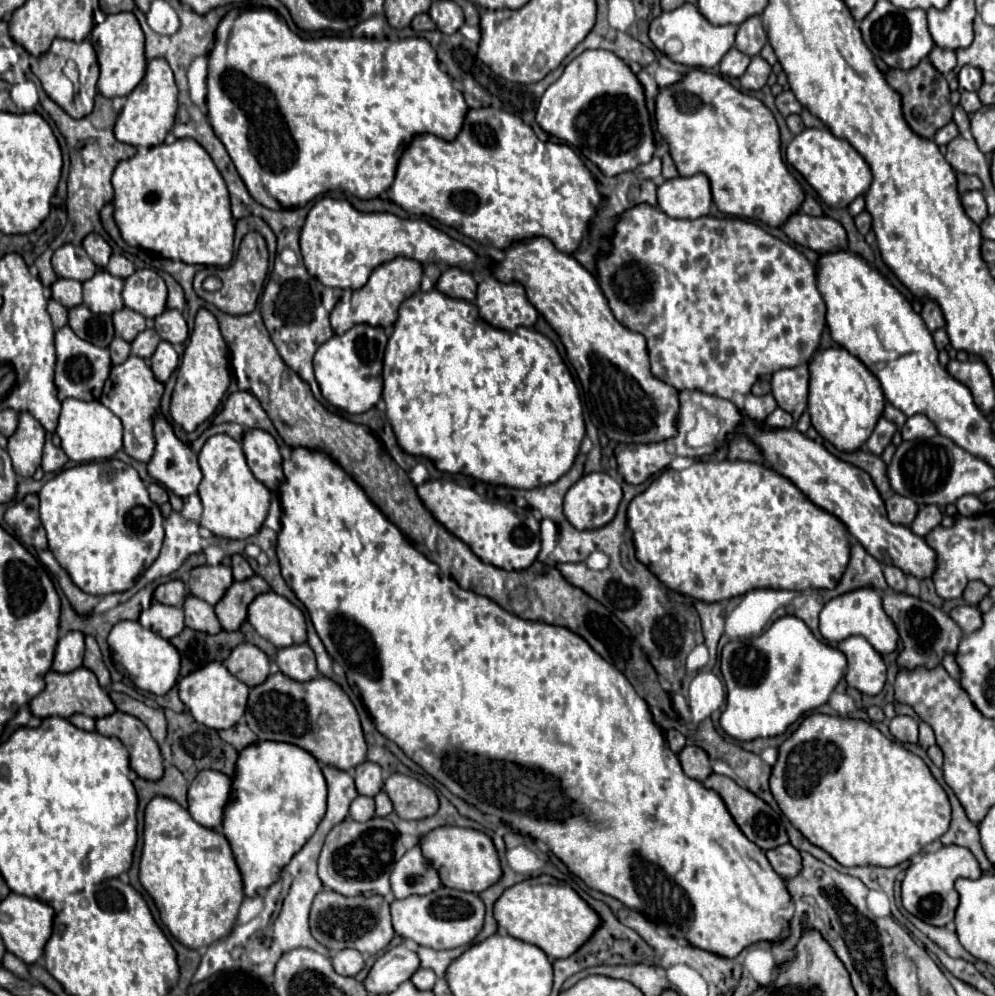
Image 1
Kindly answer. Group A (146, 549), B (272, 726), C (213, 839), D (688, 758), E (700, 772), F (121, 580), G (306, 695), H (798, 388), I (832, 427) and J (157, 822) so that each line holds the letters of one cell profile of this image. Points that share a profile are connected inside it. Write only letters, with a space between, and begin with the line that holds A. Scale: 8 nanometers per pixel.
A F
B G
C J
D E
H
I

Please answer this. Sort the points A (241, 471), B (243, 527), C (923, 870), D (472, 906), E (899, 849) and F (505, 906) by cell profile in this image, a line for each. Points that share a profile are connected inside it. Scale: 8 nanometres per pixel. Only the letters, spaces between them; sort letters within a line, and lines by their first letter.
A B
C
D
E
F

